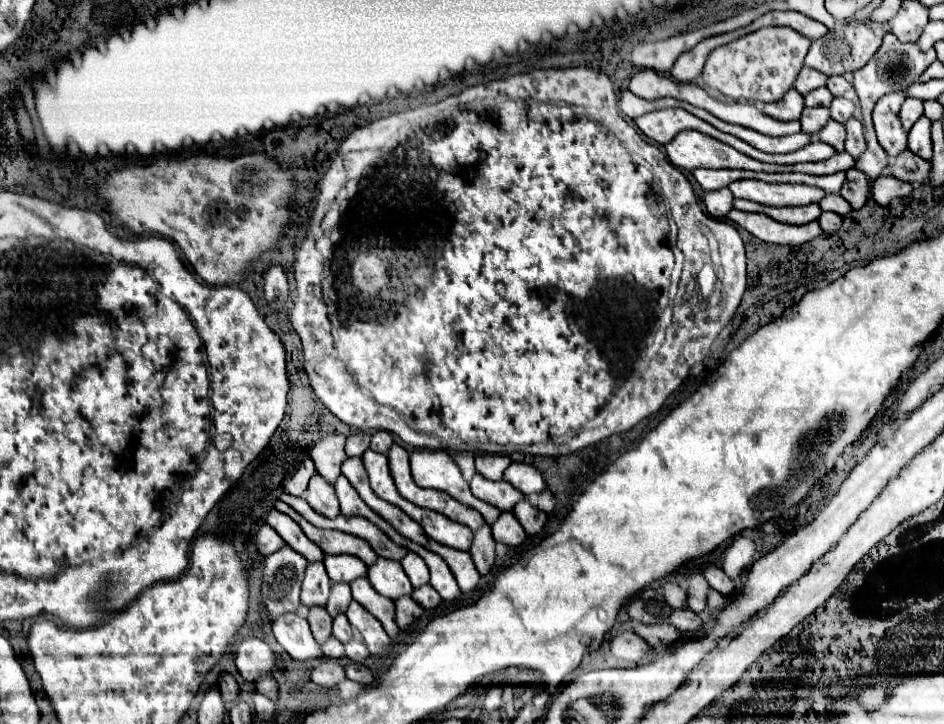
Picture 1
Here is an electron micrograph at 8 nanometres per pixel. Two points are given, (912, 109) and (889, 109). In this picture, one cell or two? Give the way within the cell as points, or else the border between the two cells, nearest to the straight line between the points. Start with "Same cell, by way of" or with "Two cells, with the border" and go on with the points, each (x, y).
Two cells, with the border (908, 97), (905, 100), (905, 102), (903, 102), (900, 111), (900, 119), (903, 128), (908, 133)

